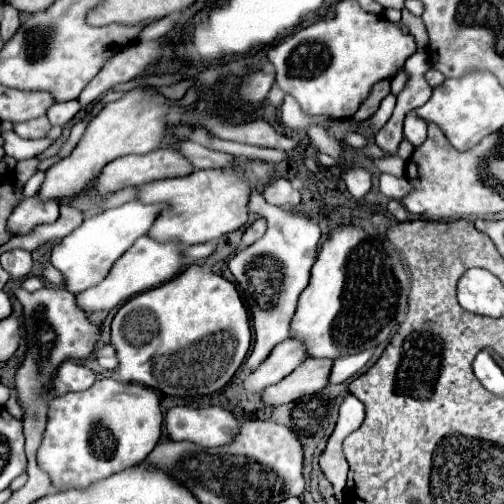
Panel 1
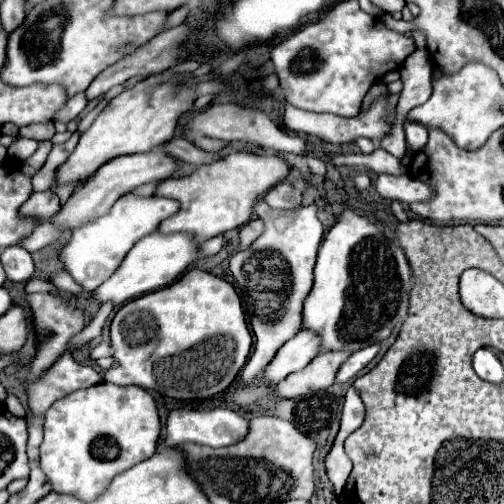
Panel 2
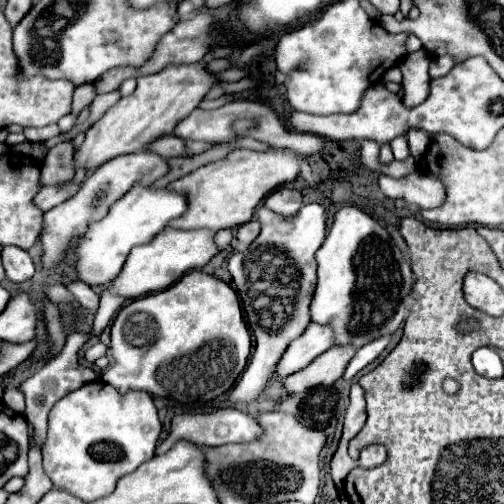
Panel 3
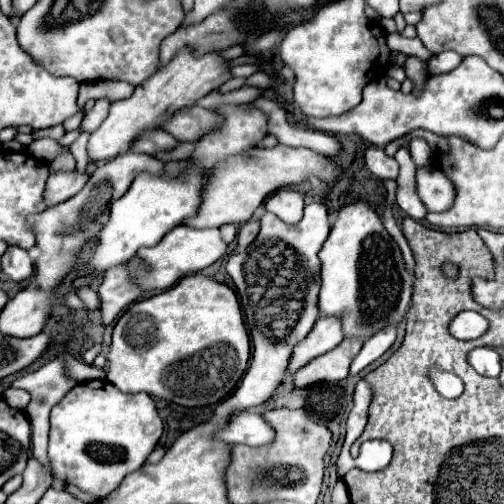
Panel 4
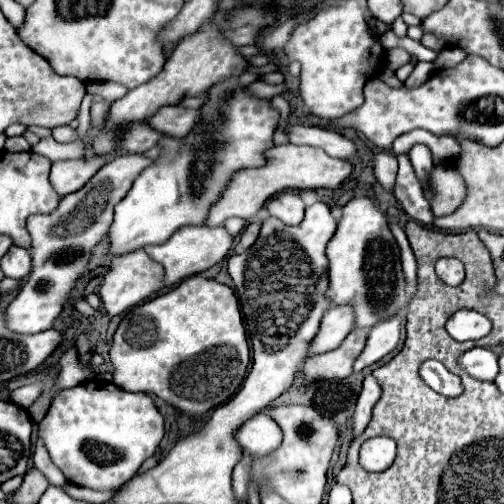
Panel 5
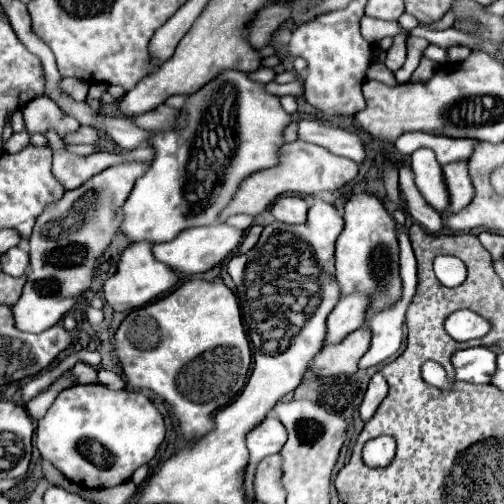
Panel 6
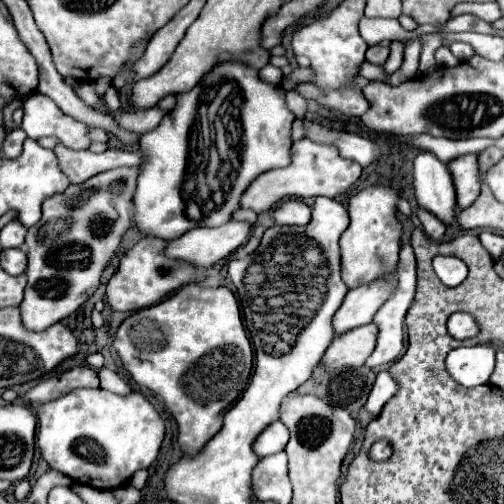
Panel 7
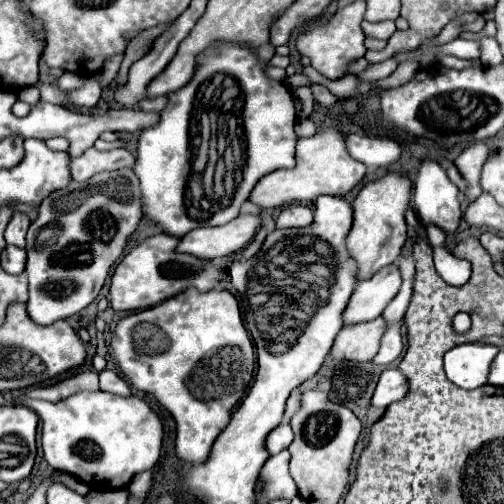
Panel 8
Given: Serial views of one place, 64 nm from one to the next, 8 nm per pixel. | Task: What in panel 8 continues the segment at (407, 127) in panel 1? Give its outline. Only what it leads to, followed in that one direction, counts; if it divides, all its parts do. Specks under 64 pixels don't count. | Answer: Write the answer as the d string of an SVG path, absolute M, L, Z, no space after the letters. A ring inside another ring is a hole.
M424 158L420 162L414 182L414 208L424 226L436 224L444 232L454 232L462 218L458 194L460 190L436 160Z

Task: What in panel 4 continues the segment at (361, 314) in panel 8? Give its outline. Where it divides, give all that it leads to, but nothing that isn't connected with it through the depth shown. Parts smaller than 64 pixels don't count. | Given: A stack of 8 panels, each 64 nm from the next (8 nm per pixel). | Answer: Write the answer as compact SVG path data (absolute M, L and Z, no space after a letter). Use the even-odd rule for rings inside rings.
M330 316L318 318L310 334L294 346L292 356L288 360L288 374L294 374L304 364L308 364L308 360L314 360L316 356L326 354L328 350L336 348L340 342L342 342L340 320L332 320Z

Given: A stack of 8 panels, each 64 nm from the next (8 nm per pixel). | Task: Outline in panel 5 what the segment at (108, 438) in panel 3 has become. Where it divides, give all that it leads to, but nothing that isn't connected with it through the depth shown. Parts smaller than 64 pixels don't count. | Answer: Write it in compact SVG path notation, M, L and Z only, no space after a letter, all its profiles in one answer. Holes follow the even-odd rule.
M88 380L62 390L40 424L46 450L66 480L90 490L116 490L152 456L164 436L164 420L148 394L124 392L108 380Z

